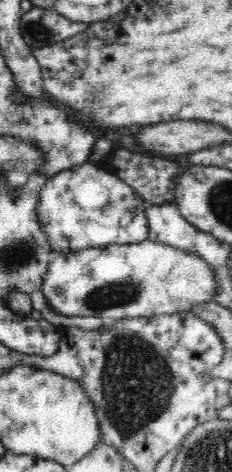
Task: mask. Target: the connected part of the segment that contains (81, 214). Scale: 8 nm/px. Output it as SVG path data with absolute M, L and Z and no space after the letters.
M90 161L61 170L48 178L39 191L37 215L52 251L76 252L85 248L134 244L147 239L147 206L120 176L108 174Z

